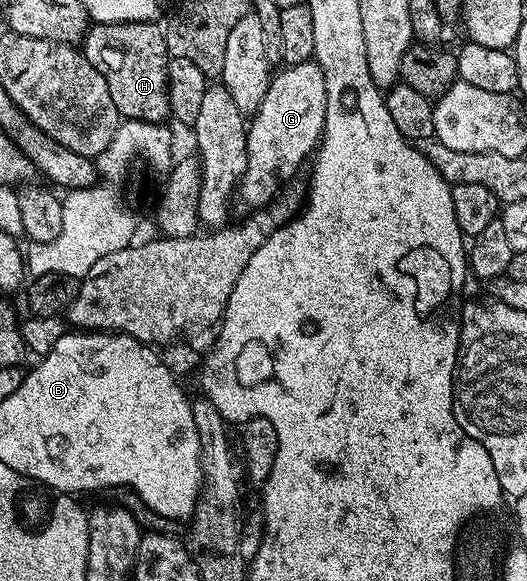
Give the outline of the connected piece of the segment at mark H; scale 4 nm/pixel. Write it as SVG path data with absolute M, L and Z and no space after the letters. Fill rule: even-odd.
M157 22L94 23L84 36L84 54L108 81L112 105L123 120L165 124L171 118L168 65L172 58L166 49L166 33Z

